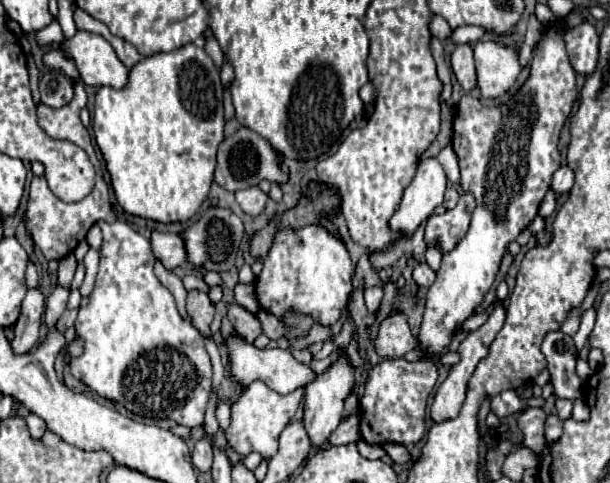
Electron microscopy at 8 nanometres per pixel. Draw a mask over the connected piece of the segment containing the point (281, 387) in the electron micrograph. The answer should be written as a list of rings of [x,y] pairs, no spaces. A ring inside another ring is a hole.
[[[233,333],[231,337],[223,337],[223,347],[229,357],[231,379],[241,387],[247,387],[253,381],[263,381],[267,387],[271,387],[277,393],[291,393],[297,387],[307,387],[315,379],[315,373],[307,365],[299,363],[285,349],[259,349],[247,339],[241,339],[241,335],[237,333]]]

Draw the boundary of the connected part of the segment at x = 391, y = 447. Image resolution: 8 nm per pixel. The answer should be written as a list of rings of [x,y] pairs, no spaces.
[[[387,443],[387,445],[383,445],[383,449],[385,449],[385,451],[387,451],[387,455],[389,455],[395,463],[399,463],[399,465],[405,465],[405,463],[409,463],[409,461],[411,461],[411,453],[409,453],[403,445]]]

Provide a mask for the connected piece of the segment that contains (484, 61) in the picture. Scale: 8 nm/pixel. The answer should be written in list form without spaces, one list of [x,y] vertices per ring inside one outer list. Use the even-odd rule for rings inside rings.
[[[479,41],[475,47],[477,87],[485,99],[497,99],[505,95],[517,81],[521,67],[517,51],[495,41]]]

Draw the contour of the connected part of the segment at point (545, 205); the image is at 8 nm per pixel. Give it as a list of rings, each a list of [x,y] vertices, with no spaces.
[[[547,191],[547,195],[545,195],[545,199],[543,199],[543,203],[541,203],[541,207],[539,207],[539,215],[543,217],[543,219],[547,219],[547,217],[551,217],[553,215],[553,211],[556,210],[557,205],[557,196],[553,191]]]

